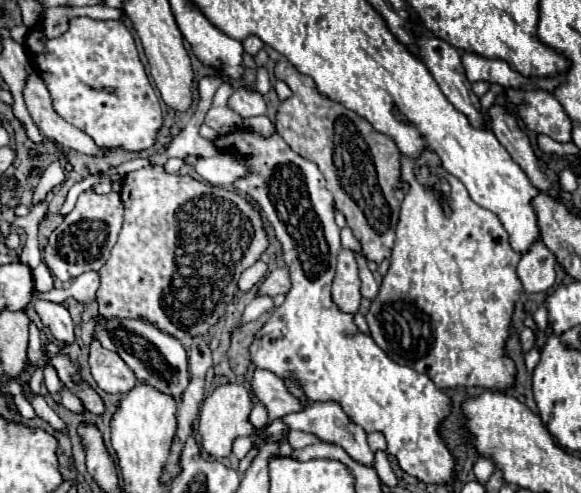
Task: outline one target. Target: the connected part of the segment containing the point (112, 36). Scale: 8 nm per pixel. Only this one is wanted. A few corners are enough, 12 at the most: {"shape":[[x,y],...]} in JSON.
{"shape":[[122,22],[26,38],[54,110],[98,146],[150,148],[160,102]]}

